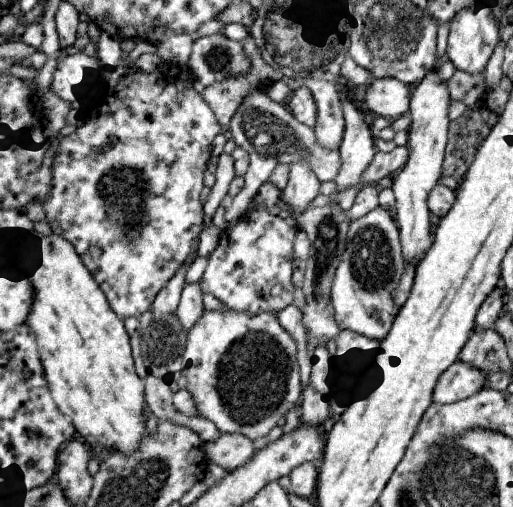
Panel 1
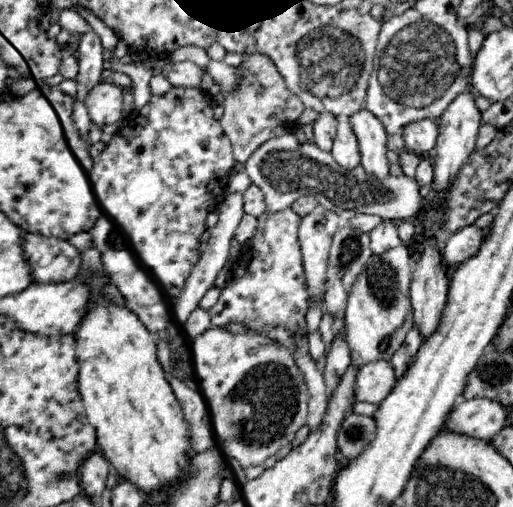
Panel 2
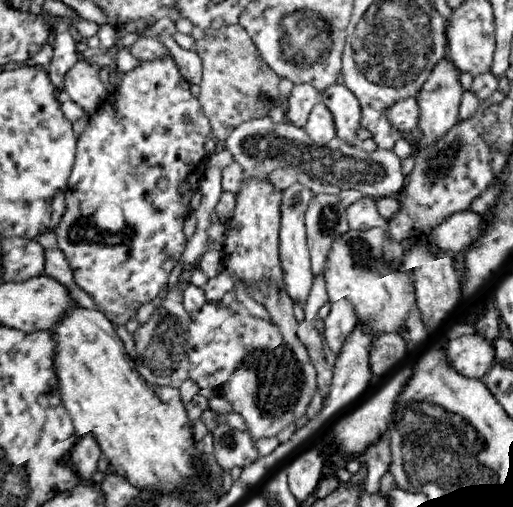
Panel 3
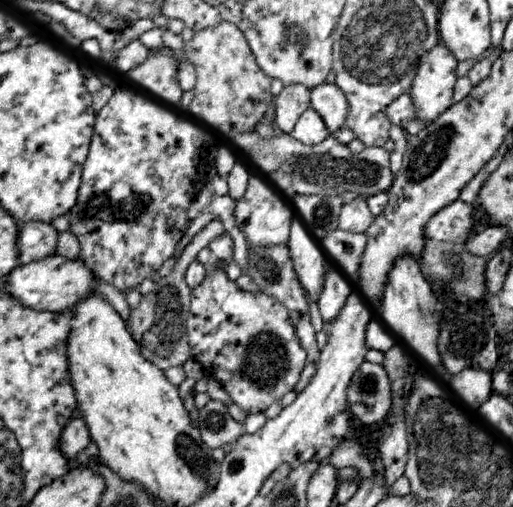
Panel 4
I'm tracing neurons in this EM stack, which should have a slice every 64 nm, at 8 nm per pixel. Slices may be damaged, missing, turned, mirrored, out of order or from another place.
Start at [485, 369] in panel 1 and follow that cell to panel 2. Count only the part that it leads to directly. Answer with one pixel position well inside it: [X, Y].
[494, 377]

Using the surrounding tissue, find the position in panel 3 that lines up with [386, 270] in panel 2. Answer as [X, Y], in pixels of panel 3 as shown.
[369, 248]

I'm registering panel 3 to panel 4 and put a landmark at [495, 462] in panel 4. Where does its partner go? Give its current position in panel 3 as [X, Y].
[477, 467]

